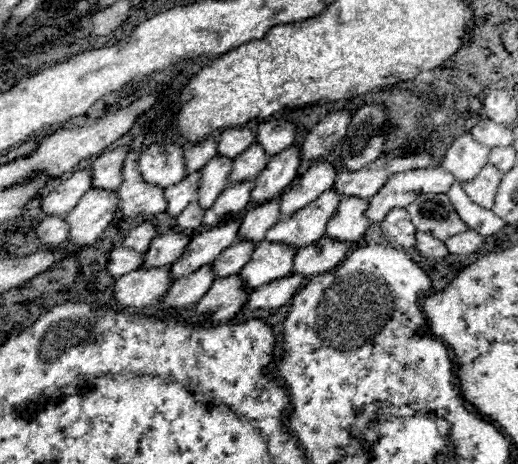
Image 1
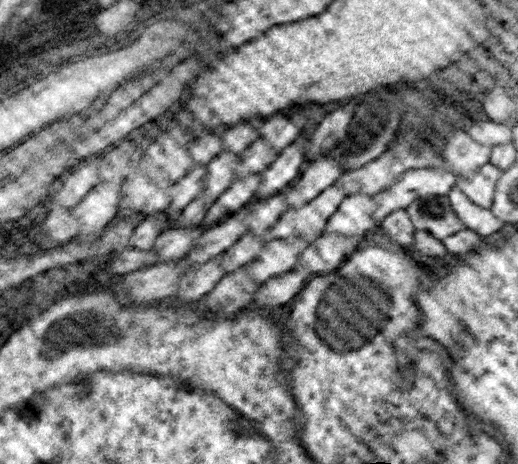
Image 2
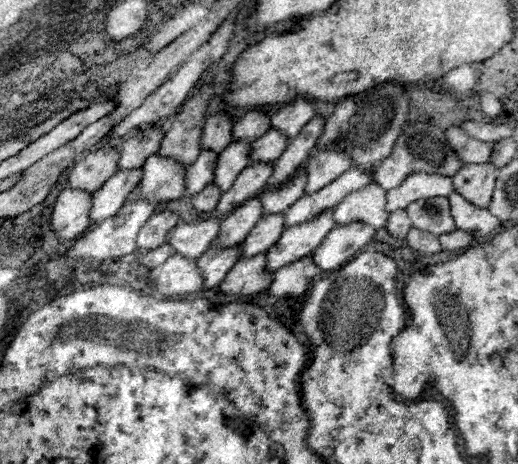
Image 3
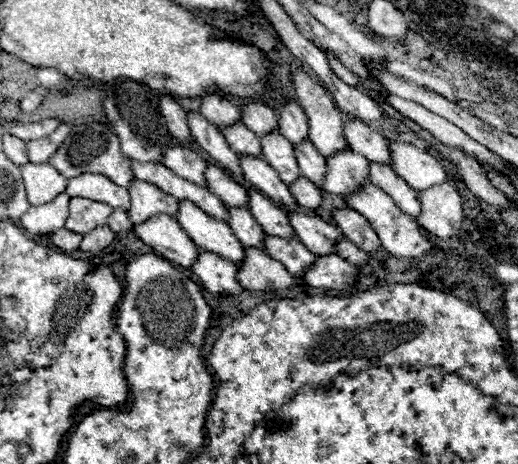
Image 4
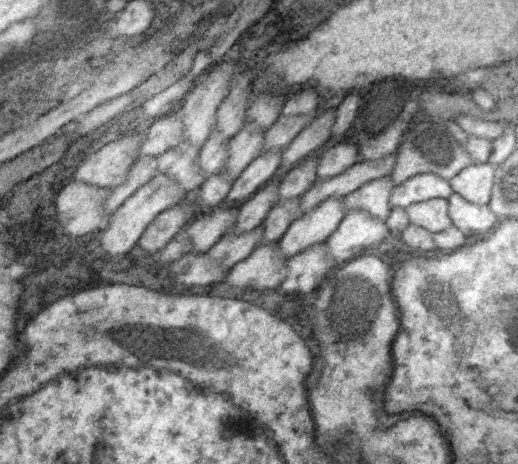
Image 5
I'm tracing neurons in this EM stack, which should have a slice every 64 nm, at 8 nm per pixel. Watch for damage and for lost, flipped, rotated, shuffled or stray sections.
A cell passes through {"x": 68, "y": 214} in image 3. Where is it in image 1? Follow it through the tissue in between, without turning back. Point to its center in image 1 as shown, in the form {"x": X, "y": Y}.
{"x": 54, "y": 232}

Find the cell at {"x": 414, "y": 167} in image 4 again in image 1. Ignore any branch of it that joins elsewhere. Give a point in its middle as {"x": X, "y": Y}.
{"x": 64, "y": 199}

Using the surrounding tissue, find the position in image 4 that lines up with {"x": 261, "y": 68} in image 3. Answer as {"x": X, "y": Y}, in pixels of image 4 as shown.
{"x": 256, "y": 68}

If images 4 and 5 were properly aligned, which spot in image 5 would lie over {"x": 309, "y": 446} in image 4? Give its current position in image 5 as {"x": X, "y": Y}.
{"x": 208, "y": 446}

